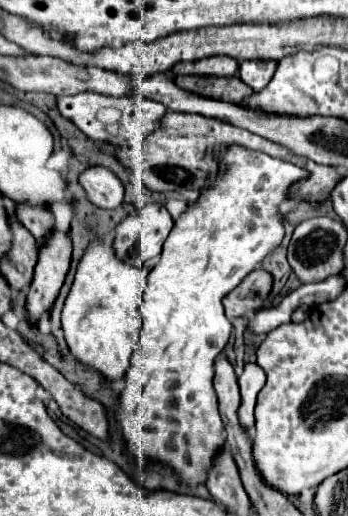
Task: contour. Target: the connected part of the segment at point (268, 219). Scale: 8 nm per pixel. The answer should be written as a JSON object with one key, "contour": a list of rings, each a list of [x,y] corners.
{"contour":[[[231,145],[231,147],[225,147],[223,151],[223,161],[225,161],[225,169],[217,175],[217,181],[211,183],[209,189],[205,189],[199,199],[189,207],[189,211],[185,211],[177,221],[175,221],[175,227],[173,231],[169,233],[165,245],[163,245],[163,253],[161,253],[161,259],[159,263],[151,269],[149,273],[149,281],[147,281],[147,287],[145,287],[145,293],[141,295],[143,299],[143,305],[141,305],[141,331],[140,339],[137,341],[137,345],[133,347],[133,355],[131,355],[131,367],[125,375],[125,389],[121,391],[119,399],[117,399],[117,423],[119,423],[119,429],[121,429],[121,435],[123,439],[127,441],[127,447],[131,449],[131,453],[135,455],[135,463],[137,463],[137,469],[139,471],[145,471],[147,465],[151,461],[159,461],[159,463],[167,463],[171,469],[173,469],[173,475],[177,477],[179,483],[187,485],[187,487],[197,487],[201,483],[207,481],[207,475],[209,475],[209,469],[215,465],[215,457],[219,453],[219,449],[225,445],[225,427],[223,427],[223,421],[219,417],[219,409],[217,409],[217,397],[215,397],[215,389],[213,389],[213,361],[215,357],[223,351],[223,347],[227,345],[229,341],[229,335],[231,335],[231,323],[229,319],[225,317],[223,313],[223,305],[221,305],[221,299],[233,291],[253,269],[261,267],[261,261],[281,243],[283,239],[283,225],[281,225],[281,219],[283,219],[283,211],[281,211],[281,203],[287,203],[287,189],[299,181],[301,177],[305,177],[305,169],[297,167],[297,165],[291,165],[287,161],[279,161],[275,157],[269,157],[265,153],[251,153],[249,149],[245,147],[239,147],[239,145]]]}

